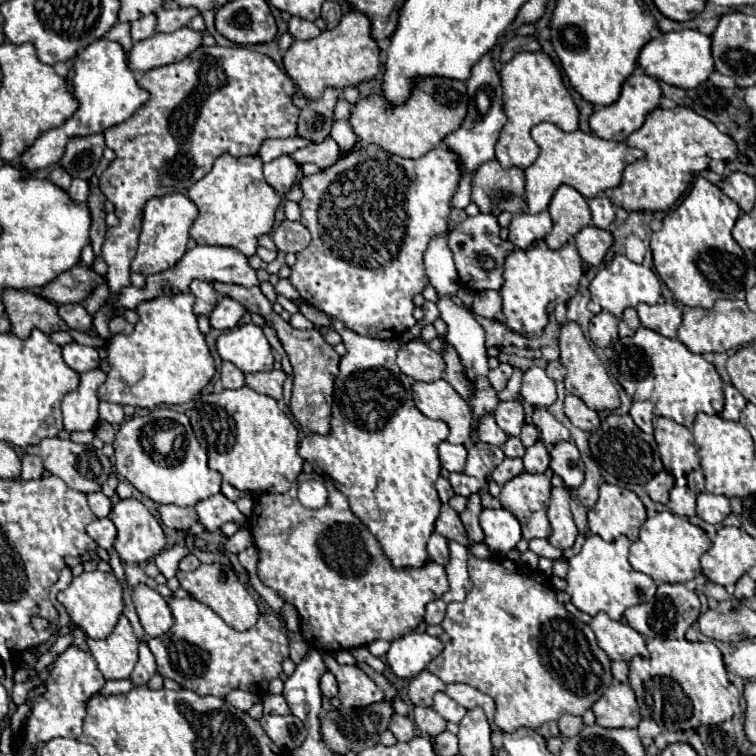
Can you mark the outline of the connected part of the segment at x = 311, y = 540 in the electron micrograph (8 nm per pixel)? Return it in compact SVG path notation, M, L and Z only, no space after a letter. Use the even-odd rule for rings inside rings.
M302 472L302 474L298 476L298 480L294 482L294 486L288 490L288 494L272 494L272 492L268 492L268 494L256 496L256 506L254 506L254 512L252 512L252 516L250 516L250 532L252 532L254 544L256 544L258 552L260 552L258 578L262 580L262 584L266 584L266 586L270 586L272 590L276 590L278 594L282 594L288 604L296 606L296 610L298 610L298 614L300 614L300 630L302 630L304 640L310 644L310 648L316 648L316 650L320 650L320 652L352 650L352 648L368 646L370 642L378 640L378 638L388 640L388 642L394 642L396 638L402 638L404 634L412 632L412 630L424 620L424 608L426 608L426 604L428 604L430 600L442 598L442 594L448 590L446 570L444 570L444 566L440 566L440 564L436 564L436 562L428 562L426 566L422 566L422 568L418 568L418 570L410 570L410 568L408 568L408 570L396 570L396 568L392 568L390 562L386 560L386 556L382 554L376 538L374 538L374 536L370 534L370 530L352 514L346 496L344 496L340 490L336 490L336 486L334 486L334 482L332 482L330 478L324 478L324 476L316 474L316 472L314 472L314 474L304 474L304 472ZM312 478L318 480L318 482L322 482L322 484L326 486L326 490L328 490L328 504L326 504L324 508L318 508L318 510L306 508L306 506L302 506L300 500L298 500L298 484L304 482L304 480L312 480Z

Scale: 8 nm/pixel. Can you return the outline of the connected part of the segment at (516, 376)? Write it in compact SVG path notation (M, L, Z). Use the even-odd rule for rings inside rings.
M514 370L512 378L508 380L508 386L498 394L500 400L518 400L520 398L520 382L522 382L522 370Z

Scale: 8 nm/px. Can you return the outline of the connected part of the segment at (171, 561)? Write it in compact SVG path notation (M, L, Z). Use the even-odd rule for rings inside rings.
M174 544L172 548L162 550L162 552L154 558L154 562L156 562L158 570L160 570L166 578L172 578L172 576L176 576L176 572L178 572L178 562L180 562L184 556L188 556L190 552L192 552L192 550L190 550L186 544Z

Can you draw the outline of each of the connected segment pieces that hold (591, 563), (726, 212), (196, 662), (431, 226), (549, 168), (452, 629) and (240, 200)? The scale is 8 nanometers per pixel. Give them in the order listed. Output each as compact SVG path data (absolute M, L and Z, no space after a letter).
M590 534L586 538L580 554L576 554L568 560L570 568L568 568L568 576L566 576L566 582L568 582L566 592L570 594L572 604L578 610L582 610L590 616L596 616L598 612L606 612L612 620L620 620L626 608L654 598L654 594L656 594L654 580L642 572L632 570L632 566L628 562L628 550L630 550L628 538L620 538L618 544L604 542L596 534Z
M698 178L690 190L690 194L682 200L682 204L666 214L662 220L662 228L652 232L650 248L654 254L654 268L664 284L670 288L674 298L686 306L698 308L712 308L716 300L744 300L746 296L746 260L742 248L732 238L732 228L740 216L740 208L732 202L716 184L708 182L706 178Z
M172 596L168 606L174 616L172 628L164 636L148 640L148 646L158 664L158 674L162 678L170 678L182 688L194 690L200 696L212 694L224 698L234 688L252 692L256 696L268 694L268 682L278 678L282 672L282 660L288 656L286 626L276 614L262 614L254 628L238 632L206 604L192 596Z
M368 144L366 148L348 154L346 158L340 158L336 164L322 168L320 172L312 174L312 176L302 176L300 180L300 188L304 192L304 198L298 202L300 212L302 212L302 224L310 230L312 234L312 242L306 250L296 254L296 264L292 266L292 274L290 274L290 282L296 286L296 290L300 292L302 300L308 302L310 306L318 308L320 312L340 320L348 330L360 334L360 336L370 336L370 338L400 338L406 330L410 330L416 320L412 316L414 312L414 302L412 298L416 294L420 294L430 282L428 282L428 274L424 270L424 252L428 250L428 242L440 234L446 234L450 228L450 212L452 212L452 194L456 194L456 186L460 184L460 162L456 162L456 154L448 154L448 150L444 150L444 146L436 146L430 152L426 152L422 158L418 160L408 160L408 158L400 158L394 156L386 150L382 150L376 144Z
M542 122L542 124L534 126L532 138L540 146L540 156L534 160L532 166L528 166L524 170L526 196L528 196L528 210L526 212L530 212L530 214L544 212L548 208L554 192L562 184L576 188L584 198L594 198L596 194L618 186L622 172L628 164L646 158L646 154L642 150L630 148L624 142L604 140L604 138L598 138L598 136L582 132L582 130L564 132L550 122Z
M504 556L468 558L468 574L474 582L464 602L450 602L440 642L444 650L426 666L444 684L464 682L488 694L496 702L496 726L504 732L516 732L520 726L538 730L542 724L558 720L564 712L582 716L612 684L610 658L598 648L596 636L588 624L574 618L550 588L548 578L528 566L518 566Z
M222 154L214 162L212 170L188 190L188 198L200 210L190 228L190 236L198 244L238 248L248 258L256 254L256 238L270 234L274 226L274 212L280 204L276 190L264 182L260 156L234 158L230 154Z

